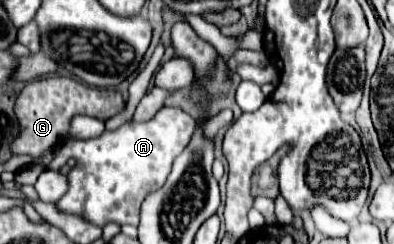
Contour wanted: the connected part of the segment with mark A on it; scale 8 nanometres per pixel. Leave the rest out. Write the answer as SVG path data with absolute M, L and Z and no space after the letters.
M164 106L148 122L126 122L118 130L104 130L98 138L64 144L64 154L74 156L78 164L68 174L70 190L56 206L64 212L80 214L98 226L108 222L136 226L142 200L166 182L172 162L190 142L194 126L196 120L192 116L180 108Z

